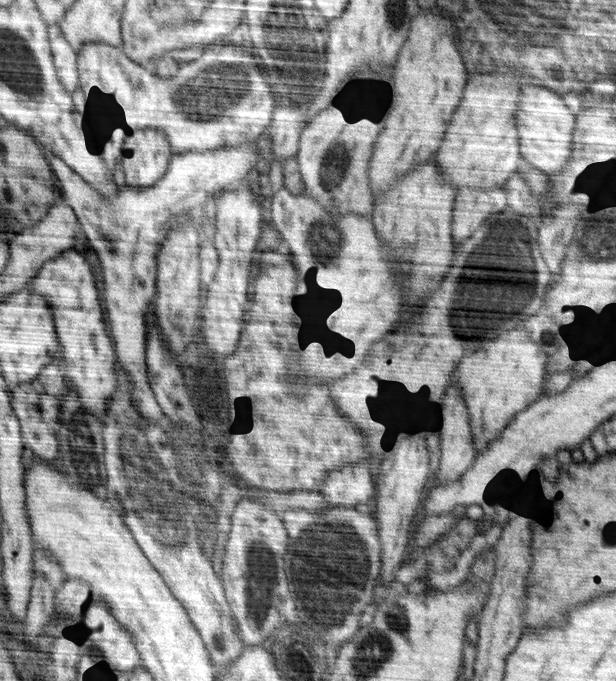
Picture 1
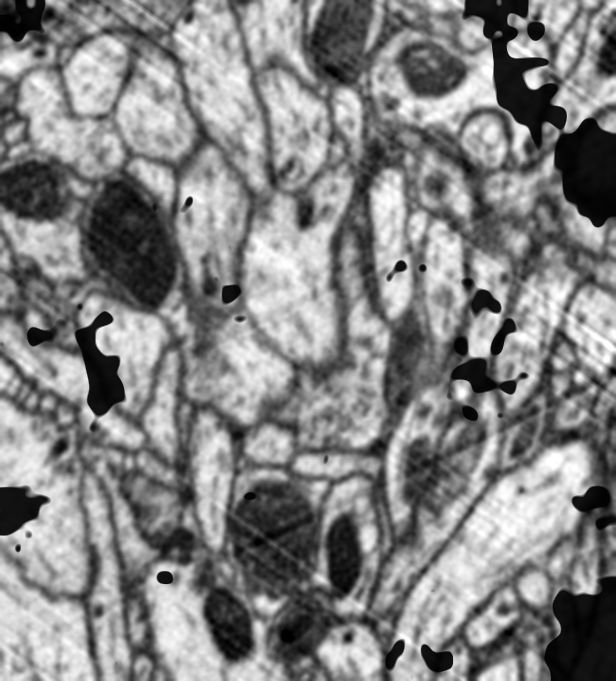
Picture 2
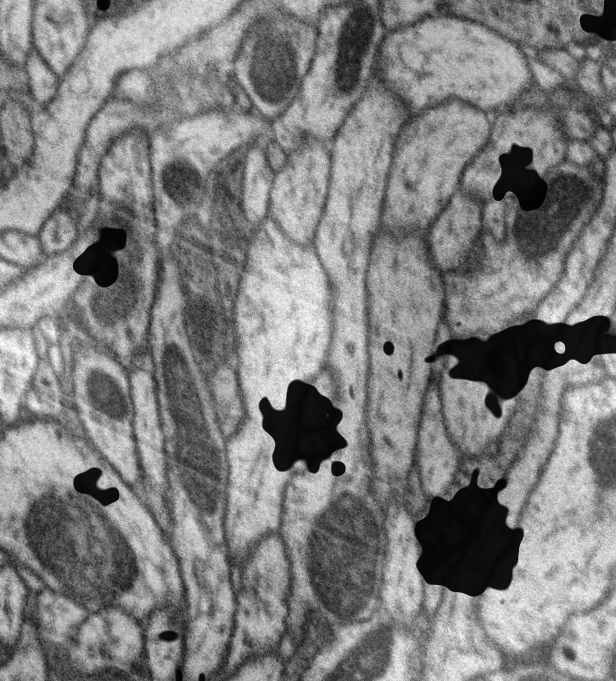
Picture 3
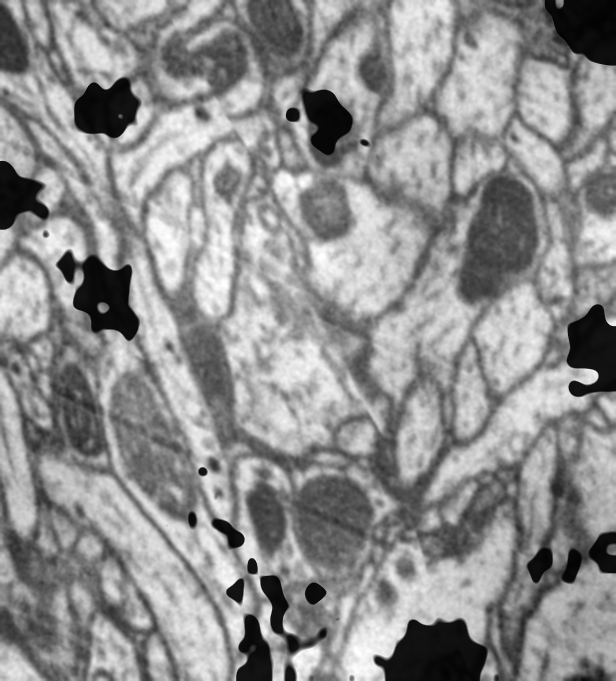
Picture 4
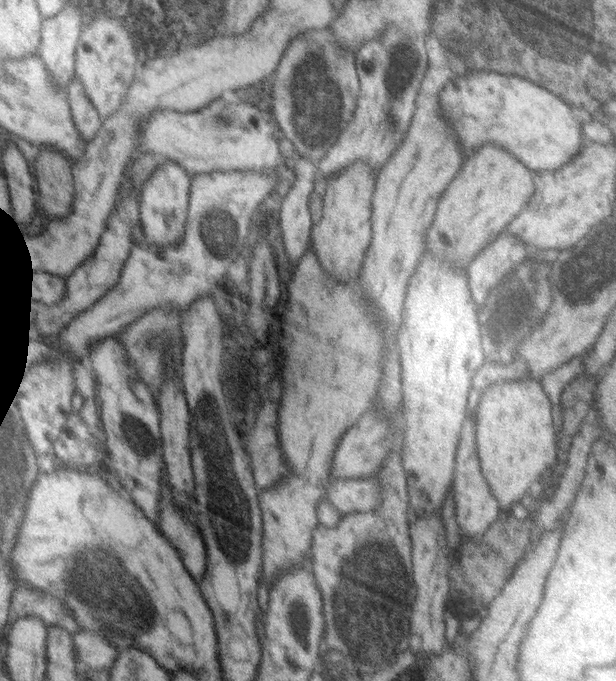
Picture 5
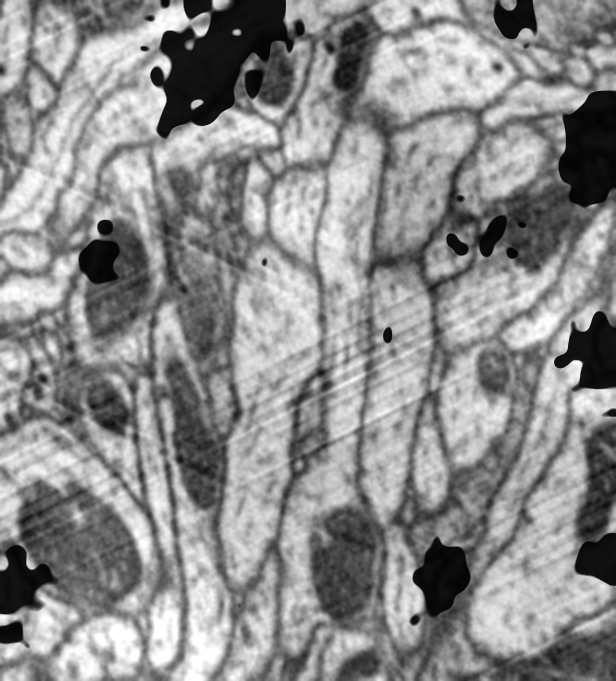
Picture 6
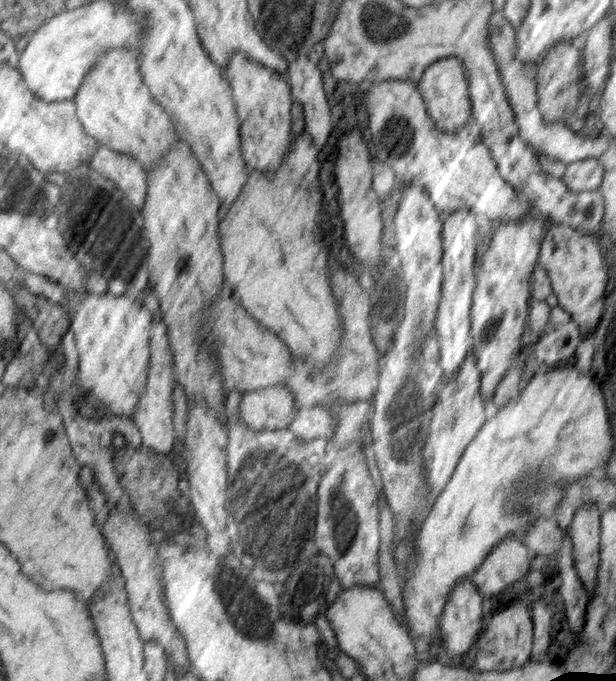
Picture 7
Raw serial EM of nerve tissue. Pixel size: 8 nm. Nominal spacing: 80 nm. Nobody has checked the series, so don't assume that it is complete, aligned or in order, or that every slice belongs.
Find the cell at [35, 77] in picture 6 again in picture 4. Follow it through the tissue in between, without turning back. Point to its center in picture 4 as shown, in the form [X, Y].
[34, 7]

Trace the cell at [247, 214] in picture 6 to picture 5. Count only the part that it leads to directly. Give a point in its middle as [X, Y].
[295, 225]

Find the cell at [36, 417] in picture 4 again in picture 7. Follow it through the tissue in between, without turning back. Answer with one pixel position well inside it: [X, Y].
[558, 341]

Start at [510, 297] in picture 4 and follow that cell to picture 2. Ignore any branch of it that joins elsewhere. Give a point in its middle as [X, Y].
[126, 343]

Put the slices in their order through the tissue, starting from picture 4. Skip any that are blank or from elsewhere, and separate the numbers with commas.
4, 1, 2, 7, 5, 3, 6

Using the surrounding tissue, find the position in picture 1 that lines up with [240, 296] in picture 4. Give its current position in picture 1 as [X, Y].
[247, 339]

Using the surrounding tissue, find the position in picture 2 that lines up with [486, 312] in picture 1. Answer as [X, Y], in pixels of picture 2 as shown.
[133, 267]

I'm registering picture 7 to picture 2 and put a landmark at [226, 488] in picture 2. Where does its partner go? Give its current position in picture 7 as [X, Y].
[219, 459]

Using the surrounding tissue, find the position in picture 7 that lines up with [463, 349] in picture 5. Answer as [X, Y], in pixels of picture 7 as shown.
[161, 269]

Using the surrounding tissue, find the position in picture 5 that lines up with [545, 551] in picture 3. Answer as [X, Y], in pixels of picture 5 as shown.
[572, 610]

